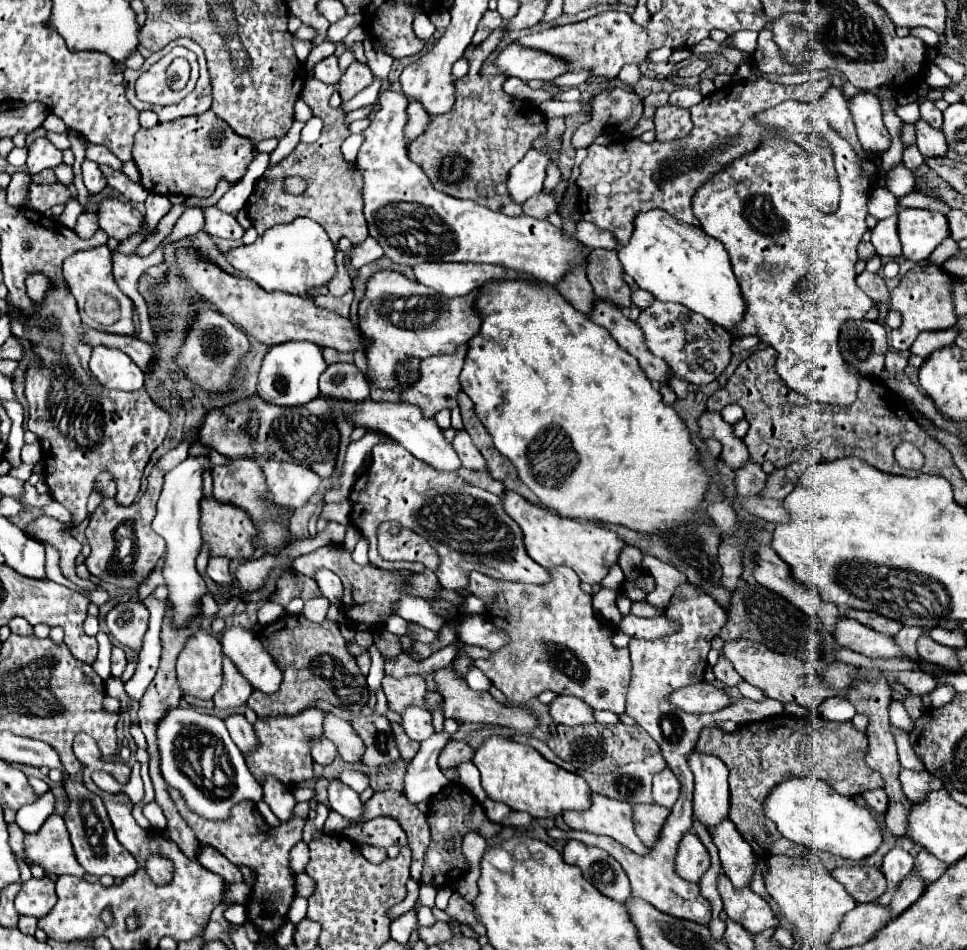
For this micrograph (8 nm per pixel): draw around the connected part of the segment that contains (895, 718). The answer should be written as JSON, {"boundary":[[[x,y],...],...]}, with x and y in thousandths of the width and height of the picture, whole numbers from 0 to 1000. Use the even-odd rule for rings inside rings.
{"boundary":[[[921,737],[921,741],[919,741],[919,756],[921,756],[923,764],[934,766],[938,771],[944,768],[944,758],[940,758],[940,754],[938,754],[936,743],[934,743],[932,737]]]}

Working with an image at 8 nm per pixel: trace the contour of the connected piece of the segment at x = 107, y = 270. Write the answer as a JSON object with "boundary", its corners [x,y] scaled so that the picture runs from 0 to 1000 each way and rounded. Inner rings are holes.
{"boundary":[[[107,257],[102,261],[96,261],[96,263],[90,263],[90,265],[78,265],[73,267],[67,276],[65,276],[65,293],[73,305],[73,309],[78,312],[80,320],[82,320],[82,328],[84,328],[84,337],[86,341],[98,345],[98,347],[104,347],[104,349],[117,349],[117,352],[138,352],[140,345],[138,345],[138,339],[135,339],[135,324],[138,324],[138,318],[121,303],[119,295],[117,295],[117,286],[115,286],[115,263]],[[94,305],[104,305],[117,314],[123,316],[125,320],[125,341],[115,341],[115,343],[107,343],[107,341],[100,341],[98,337],[90,335],[86,322],[88,322],[88,312],[90,307]]]}

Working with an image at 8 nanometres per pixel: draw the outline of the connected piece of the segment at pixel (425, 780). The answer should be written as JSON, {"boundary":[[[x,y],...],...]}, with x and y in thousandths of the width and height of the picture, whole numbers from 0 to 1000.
{"boundary":[[[471,757],[460,758],[458,769],[440,779],[433,792],[429,794],[429,798],[423,802],[423,808],[419,815],[419,829],[417,829],[417,836],[421,838],[423,844],[444,842],[464,825],[464,821],[458,817],[458,813],[452,806],[452,798],[460,781],[474,766],[475,762]]]}

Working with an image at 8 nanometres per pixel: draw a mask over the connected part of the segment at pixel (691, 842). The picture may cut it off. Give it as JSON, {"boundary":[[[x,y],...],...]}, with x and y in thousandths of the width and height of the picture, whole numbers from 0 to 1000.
{"boundary":[[[717,876],[706,878],[698,905],[700,920],[713,928],[723,928],[733,912],[735,912],[735,903],[723,880]]]}

